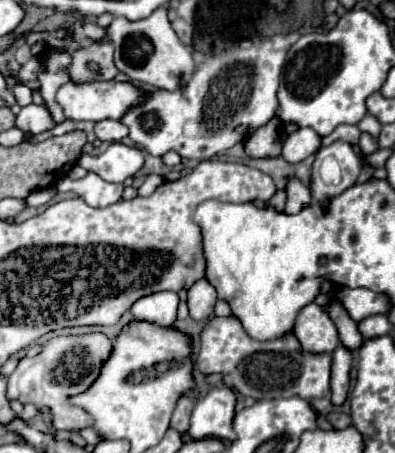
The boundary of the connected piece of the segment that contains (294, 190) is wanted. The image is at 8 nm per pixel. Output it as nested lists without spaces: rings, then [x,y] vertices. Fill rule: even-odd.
[[[289,176],[287,178],[287,186],[285,186],[285,192],[287,192],[287,202],[285,202],[285,210],[287,214],[297,214],[301,212],[303,206],[311,204],[311,192],[309,192],[309,186],[301,184],[301,180],[297,180],[295,176]]]

